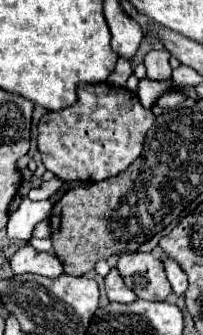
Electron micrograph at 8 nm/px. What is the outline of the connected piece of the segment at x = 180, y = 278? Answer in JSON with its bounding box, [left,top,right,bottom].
[163,255,187,295]

